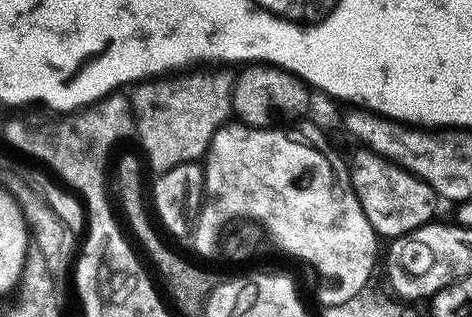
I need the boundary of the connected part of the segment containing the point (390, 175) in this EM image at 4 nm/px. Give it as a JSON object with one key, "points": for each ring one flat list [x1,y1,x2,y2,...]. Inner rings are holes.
{"points":[[368,148,358,149,358,154,351,158,349,179,353,182,353,191,357,193,359,204,371,220,374,230,382,239,392,240,434,221,433,213,437,210,439,196,422,178,416,178,409,170]]}

